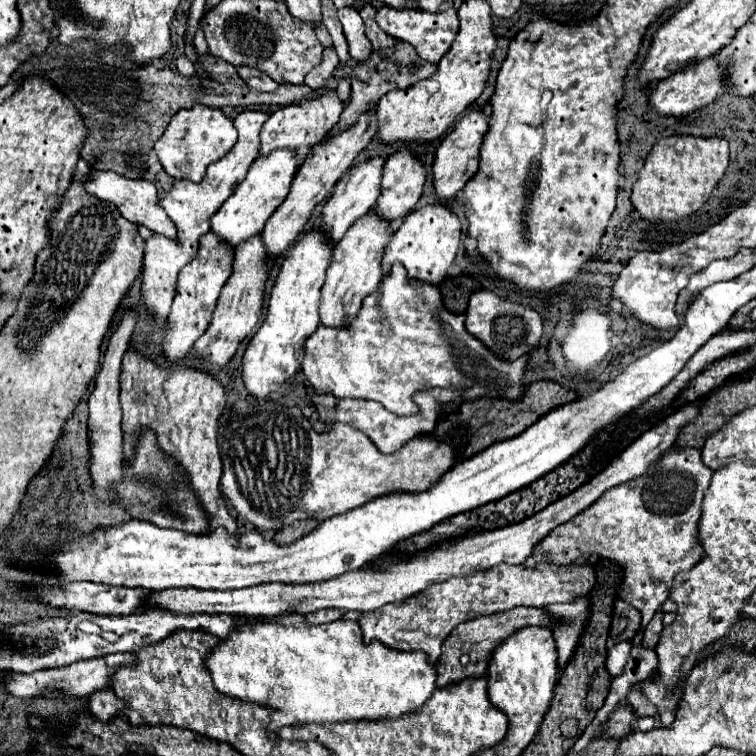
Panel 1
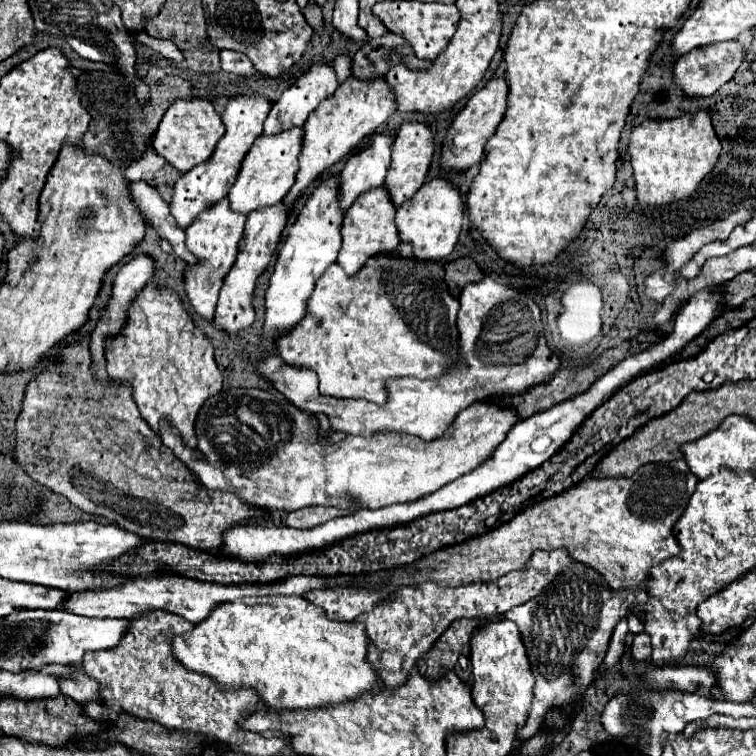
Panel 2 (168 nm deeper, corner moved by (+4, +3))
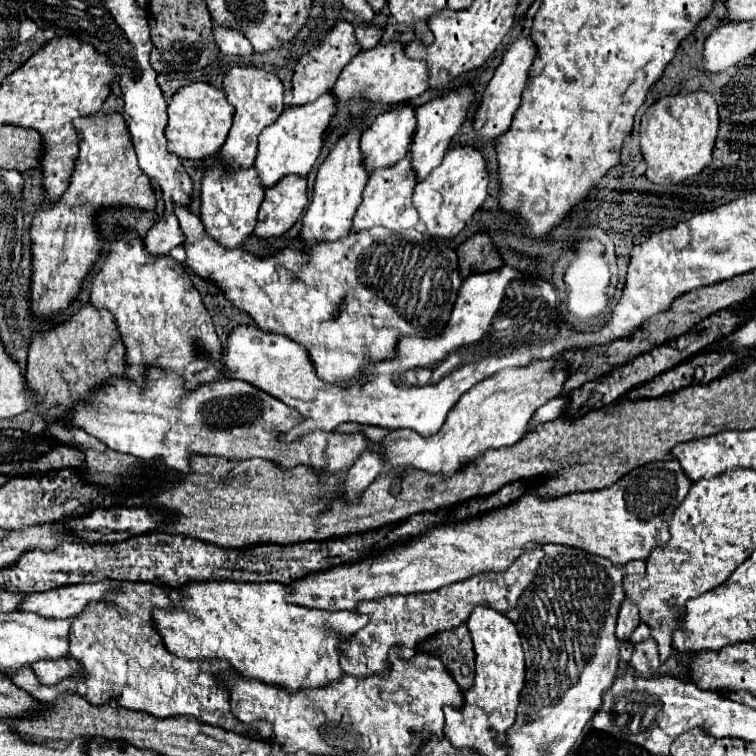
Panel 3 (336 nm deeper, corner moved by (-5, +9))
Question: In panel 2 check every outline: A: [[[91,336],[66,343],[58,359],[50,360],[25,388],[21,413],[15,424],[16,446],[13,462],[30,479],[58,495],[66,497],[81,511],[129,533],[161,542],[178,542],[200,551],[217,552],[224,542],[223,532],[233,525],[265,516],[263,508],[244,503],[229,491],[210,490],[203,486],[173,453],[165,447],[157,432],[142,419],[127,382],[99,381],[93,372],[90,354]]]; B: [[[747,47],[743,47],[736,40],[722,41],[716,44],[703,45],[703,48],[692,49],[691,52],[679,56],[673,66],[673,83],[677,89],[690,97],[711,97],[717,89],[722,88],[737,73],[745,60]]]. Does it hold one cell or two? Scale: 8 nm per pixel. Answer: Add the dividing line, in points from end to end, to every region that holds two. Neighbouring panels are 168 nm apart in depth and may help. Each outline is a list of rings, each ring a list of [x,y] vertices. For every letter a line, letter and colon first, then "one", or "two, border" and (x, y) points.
A: one
B: one

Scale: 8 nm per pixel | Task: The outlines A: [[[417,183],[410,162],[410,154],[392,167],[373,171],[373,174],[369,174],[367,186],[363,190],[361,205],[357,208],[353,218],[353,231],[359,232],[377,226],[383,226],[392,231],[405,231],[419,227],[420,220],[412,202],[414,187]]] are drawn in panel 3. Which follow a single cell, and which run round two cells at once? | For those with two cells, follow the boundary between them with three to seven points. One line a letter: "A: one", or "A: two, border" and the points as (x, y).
A: one

